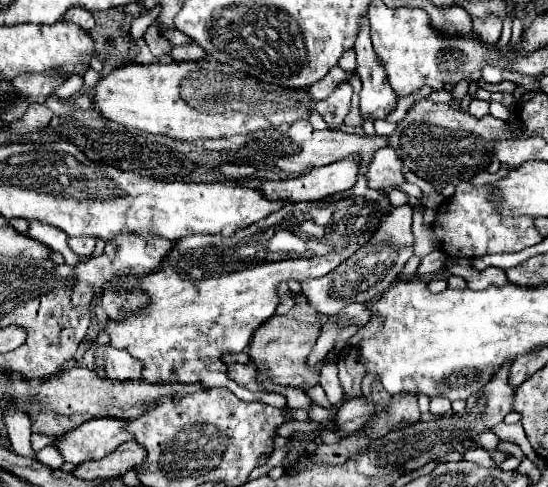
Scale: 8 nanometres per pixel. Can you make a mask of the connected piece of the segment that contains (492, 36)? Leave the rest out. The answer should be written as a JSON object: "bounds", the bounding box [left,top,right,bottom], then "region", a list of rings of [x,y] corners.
{"bounds":[472,16,502,44],"region":[[[494,16],[488,18],[474,18],[472,20],[472,30],[486,42],[486,44],[494,44],[498,42],[500,34],[502,34],[502,22]]]}

